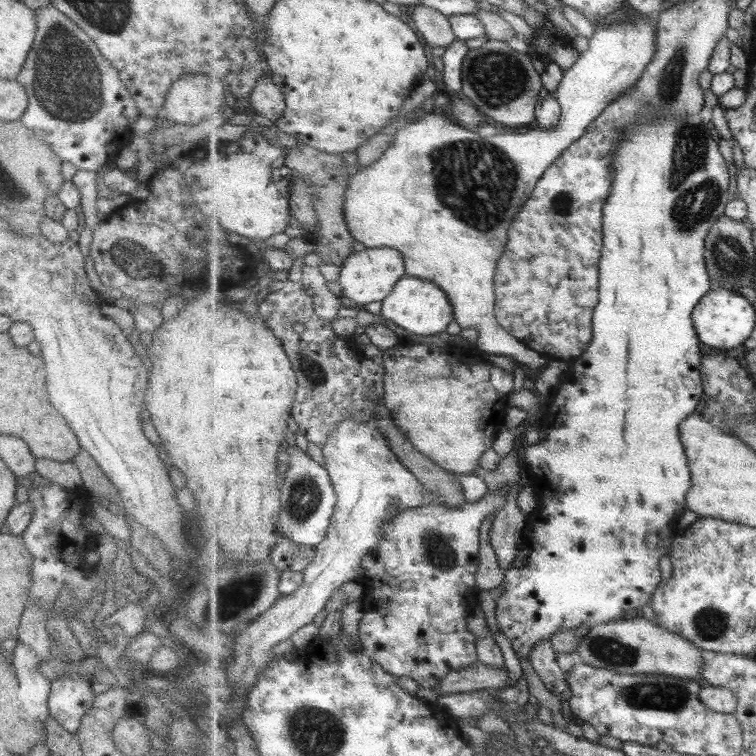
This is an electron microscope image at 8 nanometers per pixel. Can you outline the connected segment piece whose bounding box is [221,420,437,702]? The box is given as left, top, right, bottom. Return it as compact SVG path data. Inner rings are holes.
M343 420L339 423L339 426L333 431L332 436L329 437L328 443L323 446L323 455L326 468L329 472L329 475L332 477L334 489L338 495L338 503L336 504L336 510L332 516L332 524L330 525L330 530L327 538L320 544L316 546L316 558L310 562L310 565L304 570L304 583L298 588L296 592L289 596L283 595L280 600L277 600L273 607L269 610L266 610L257 620L252 621L247 627L242 628L234 636L234 655L232 656L231 662L225 664L227 666L227 672L225 672L224 679L228 679L228 684L225 684L224 689L226 693L221 699L225 699L228 702L243 702L246 698L246 695L252 690L252 688L257 684L257 681L260 679L263 670L273 662L273 656L271 655L271 650L284 640L289 640L297 630L303 630L307 624L311 624L315 620L315 616L321 612L327 606L327 602L331 600L333 592L335 590L339 591L339 588L347 582L357 581L358 570L362 567L365 556L368 555L370 551L373 551L377 546L381 544L383 538L383 525L385 521L393 519L393 516L397 516L398 512L405 512L409 508L419 508L429 504L437 503L437 500L433 493L425 489L425 486L421 484L420 480L403 465L400 458L397 457L397 454L392 451L392 448L389 448L388 437L384 436L384 433L380 431L380 428L377 428L375 422L360 422L360 420Z

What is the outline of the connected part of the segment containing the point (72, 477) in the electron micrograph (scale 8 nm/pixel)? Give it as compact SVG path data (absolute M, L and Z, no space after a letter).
M37 458L33 467L35 467L36 475L45 478L49 483L59 485L61 488L73 490L82 485L77 467L69 460L61 463L47 458Z

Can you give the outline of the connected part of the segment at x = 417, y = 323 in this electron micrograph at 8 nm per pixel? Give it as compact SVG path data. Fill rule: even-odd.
M407 274L400 278L392 293L382 302L381 315L405 331L421 336L441 334L456 320L454 306L444 289L433 281L410 277Z

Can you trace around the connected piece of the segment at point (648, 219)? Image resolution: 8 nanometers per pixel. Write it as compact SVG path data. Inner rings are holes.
M699 114L695 116L671 116L671 118L653 118L626 128L624 135L616 146L616 154L612 162L614 172L611 195L604 206L605 222L605 252L601 258L601 298L595 310L594 335L592 343L576 360L569 364L571 380L559 388L559 404L555 402L555 412L559 412L557 424L551 428L551 440L541 444L528 445L525 462L531 475L531 486L537 498L541 492L549 494L551 500L557 500L555 492L559 494L559 508L557 506L541 506L537 512L541 518L539 522L527 522L525 527L526 540L522 544L518 557L514 560L510 570L506 570L506 579L503 582L505 591L496 598L495 614L499 629L508 638L513 650L517 652L519 660L530 658L530 652L540 640L551 639L557 631L564 628L576 629L581 625L588 628L605 624L617 619L634 617L634 612L642 606L650 605L653 596L660 586L661 570L659 560L663 556L670 556L672 545L677 536L677 522L681 514L688 510L688 494L693 488L692 470L689 467L688 453L685 450L680 435L680 424L689 418L693 411L701 411L704 397L704 379L701 374L702 358L705 350L700 336L696 331L693 313L708 292L714 288L709 268L705 261L706 236L717 219L726 211L726 206L733 199L729 192L731 174L727 160L719 150L719 141L711 125L703 120Z

